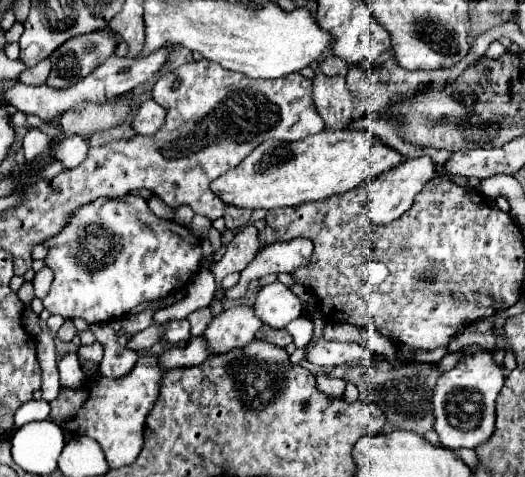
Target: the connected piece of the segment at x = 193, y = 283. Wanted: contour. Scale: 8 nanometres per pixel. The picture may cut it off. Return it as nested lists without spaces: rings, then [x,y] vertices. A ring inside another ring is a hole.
[[[202,268],[190,282],[188,282],[188,294],[186,298],[182,298],[180,302],[158,310],[154,314],[154,322],[162,324],[168,320],[182,320],[186,318],[190,312],[198,310],[198,308],[206,308],[210,306],[212,298],[216,294],[216,278],[212,272],[206,272],[206,268]]]

